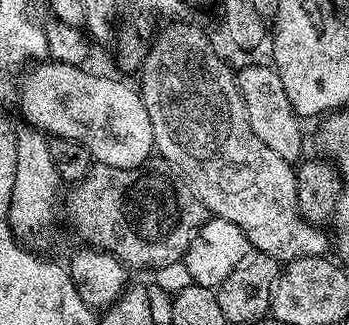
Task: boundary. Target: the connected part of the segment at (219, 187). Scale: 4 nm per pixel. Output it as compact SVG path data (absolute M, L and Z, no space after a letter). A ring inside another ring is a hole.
M173 21L163 26L165 28L162 31L161 29L158 30L155 38L150 42L149 55L146 57L145 64L139 71L139 76L141 76L141 83L139 82L141 100L147 109L147 117L151 121L151 133L153 134L153 146L156 154L165 162L170 163L173 170L188 183L189 188L197 194L199 201L205 206L205 210L210 216L223 221L231 221L231 225L239 225L239 229L243 229L252 250L267 253L267 257L275 257L278 264L281 265L290 263L292 259L315 257L316 255L324 256L328 252L325 250L330 250L331 239L326 232L325 235L321 232L324 230L320 226L308 223L297 211L297 173L294 164L283 161L283 157L279 157L279 153L267 149L267 145L263 145L263 141L259 141L259 137L255 137L255 129L251 129L251 121L247 121L247 109L243 105L243 97L237 88L237 77L234 69L219 59L218 54L212 48L209 35L205 31L204 33L201 32L191 22Z

